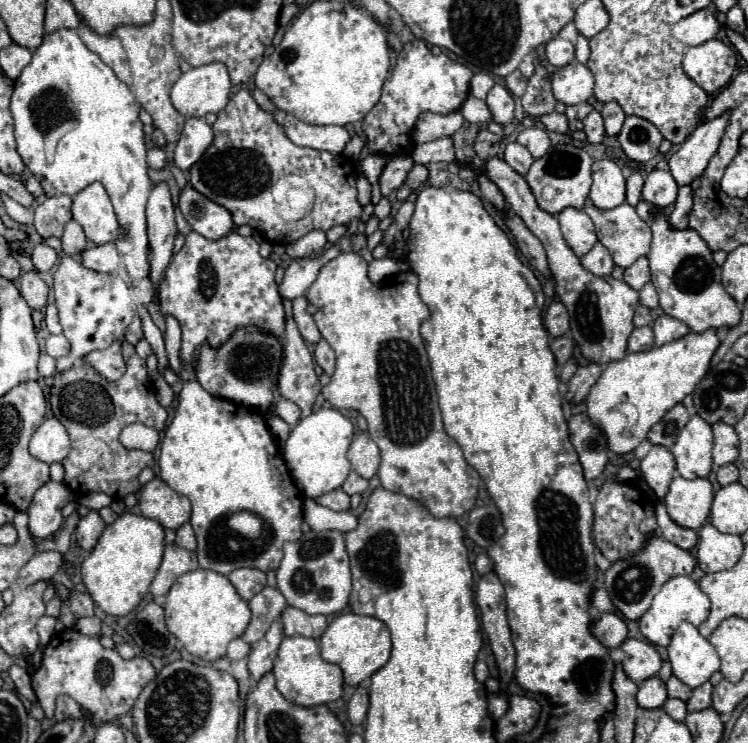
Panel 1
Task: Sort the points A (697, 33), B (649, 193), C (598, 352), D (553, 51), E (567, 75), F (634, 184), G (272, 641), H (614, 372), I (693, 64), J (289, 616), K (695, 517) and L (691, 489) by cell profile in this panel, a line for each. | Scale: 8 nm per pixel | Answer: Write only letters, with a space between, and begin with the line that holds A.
A
B
C
D
E
F
G
H
I
J
K L

